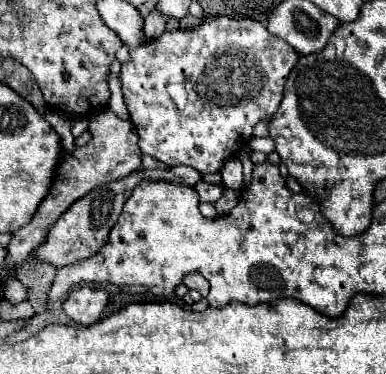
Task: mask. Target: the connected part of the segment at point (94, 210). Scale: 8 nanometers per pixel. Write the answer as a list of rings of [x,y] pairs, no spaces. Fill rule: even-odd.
[[[168,167],[168,169],[152,169],[152,171],[136,171],[130,173],[128,177],[110,181],[108,185],[100,185],[96,187],[92,193],[88,193],[88,197],[82,197],[80,201],[76,201],[76,205],[72,205],[64,217],[60,217],[60,221],[56,221],[56,225],[50,229],[44,245],[36,247],[34,255],[38,261],[44,263],[52,263],[56,267],[92,257],[94,253],[100,251],[100,247],[106,243],[108,233],[112,229],[112,225],[116,223],[118,215],[122,213],[122,207],[126,203],[126,199],[130,197],[132,189],[142,183],[142,181],[172,181],[172,183],[182,183],[182,185],[196,185],[200,181],[200,173],[192,167]]]

